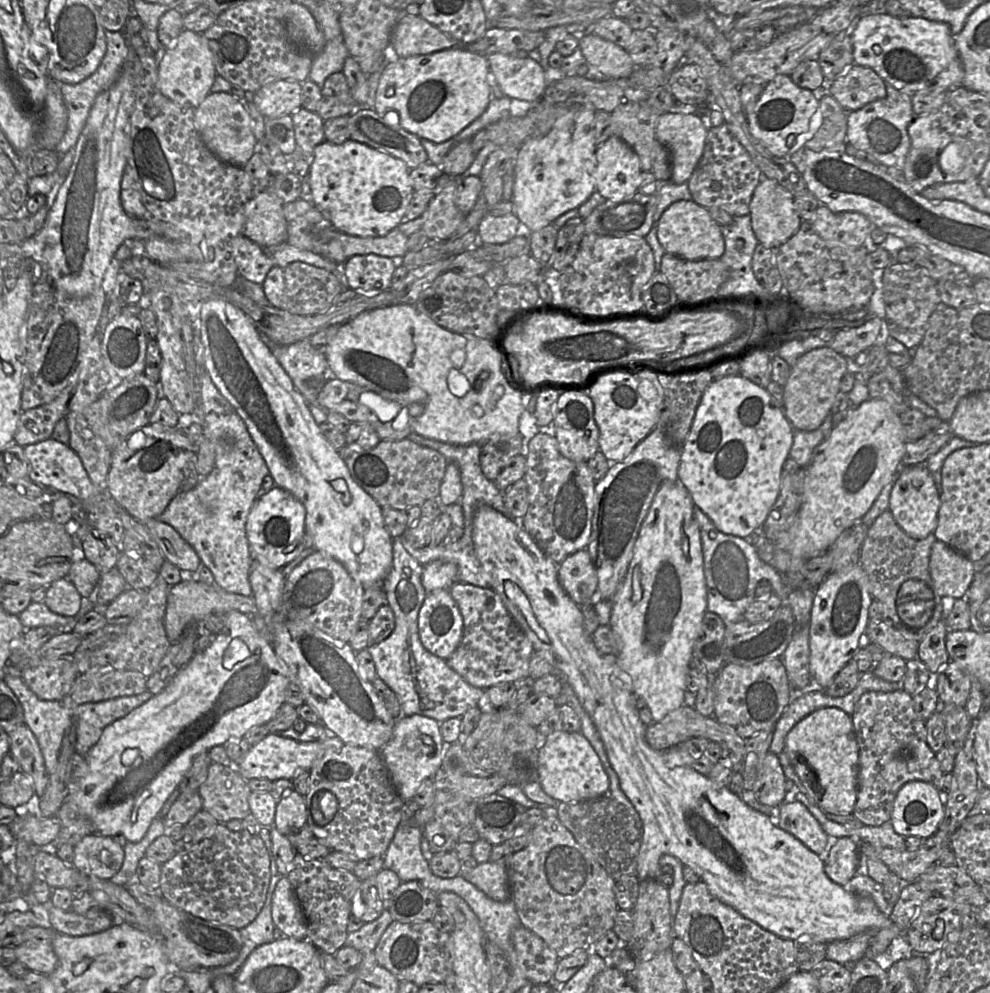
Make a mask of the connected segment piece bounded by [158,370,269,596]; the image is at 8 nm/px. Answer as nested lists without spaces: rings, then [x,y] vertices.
[[[206,370],[202,376],[198,409],[204,437],[214,446],[214,467],[195,488],[178,492],[158,519],[171,525],[193,547],[202,564],[212,572],[216,585],[230,593],[251,596],[249,574],[253,560],[246,536],[246,522],[269,469],[244,421],[217,389]]]

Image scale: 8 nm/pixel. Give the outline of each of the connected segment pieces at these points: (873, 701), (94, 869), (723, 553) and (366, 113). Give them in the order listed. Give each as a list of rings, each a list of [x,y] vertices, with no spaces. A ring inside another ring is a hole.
[[[903,689],[894,692],[867,692],[861,696],[851,715],[859,747],[858,795],[853,815],[864,825],[877,827],[891,819],[894,800],[900,788],[911,781],[932,784],[942,793],[942,772],[935,753],[927,744],[923,721],[913,709],[912,696]]]
[[[92,833],[73,847],[72,865],[83,875],[111,880],[121,869],[125,852],[112,837]]]
[[[694,507],[694,517],[701,535],[707,611],[717,614],[725,626],[744,620],[745,610],[755,599],[757,584],[767,581],[771,585],[772,593],[779,597],[783,603],[788,603],[796,628],[808,626],[816,588],[790,589],[784,584],[783,576],[760,559],[756,548],[748,539],[720,532],[698,507]]]
[[[358,107],[349,115],[350,139],[366,144],[372,148],[387,152],[388,154],[403,160],[413,169],[428,161],[427,153],[421,144],[420,138],[405,130],[399,125],[399,116],[396,112],[380,115],[373,108]],[[389,118],[392,121],[389,121]]]

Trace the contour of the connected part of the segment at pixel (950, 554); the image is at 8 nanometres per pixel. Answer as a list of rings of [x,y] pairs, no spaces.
[[[936,540],[931,548],[929,570],[938,594],[947,603],[964,599],[974,578],[974,562]]]

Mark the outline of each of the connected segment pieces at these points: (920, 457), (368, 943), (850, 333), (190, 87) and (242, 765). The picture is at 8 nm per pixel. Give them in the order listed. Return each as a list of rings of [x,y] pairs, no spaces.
[[[947,427],[924,435],[918,440],[908,440],[902,457],[902,467],[925,464],[927,459],[939,451],[953,436]]]
[[[386,907],[377,919],[365,923],[358,931],[349,933],[345,945],[353,947],[363,954],[375,951],[383,933],[393,921],[394,919]]]
[[[872,317],[863,325],[836,332],[830,348],[845,358],[854,358],[861,351],[870,349],[882,332],[884,319]]]
[[[183,30],[177,37],[172,47],[168,47],[158,65],[159,88],[164,96],[182,106],[189,106],[196,109],[204,99],[211,93],[211,88],[217,76],[214,57],[208,41],[203,33]]]
[[[269,733],[261,741],[252,745],[241,760],[235,766],[239,773],[247,781],[250,779],[268,779],[272,782],[278,779],[292,780],[298,773],[309,771],[312,765],[328,750],[339,750],[344,742],[336,735],[331,735],[323,741],[298,742],[296,740],[280,736],[278,733]]]

